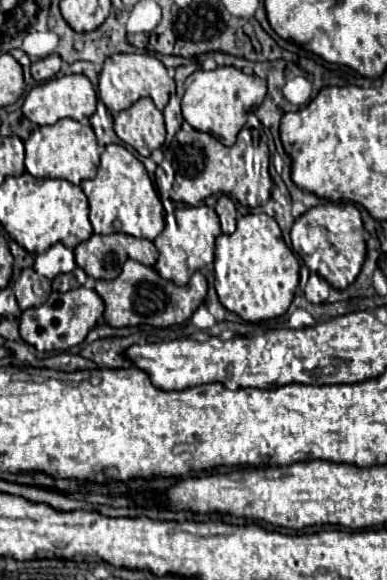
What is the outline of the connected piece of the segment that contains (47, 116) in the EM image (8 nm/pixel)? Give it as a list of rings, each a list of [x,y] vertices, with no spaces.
[[[69,74],[69,76],[53,78],[53,80],[47,80],[47,82],[35,86],[23,102],[23,114],[31,122],[41,124],[41,126],[55,124],[61,118],[73,118],[73,120],[85,124],[85,122],[89,122],[89,116],[95,112],[95,104],[97,104],[97,94],[95,94],[89,78],[83,74]]]

